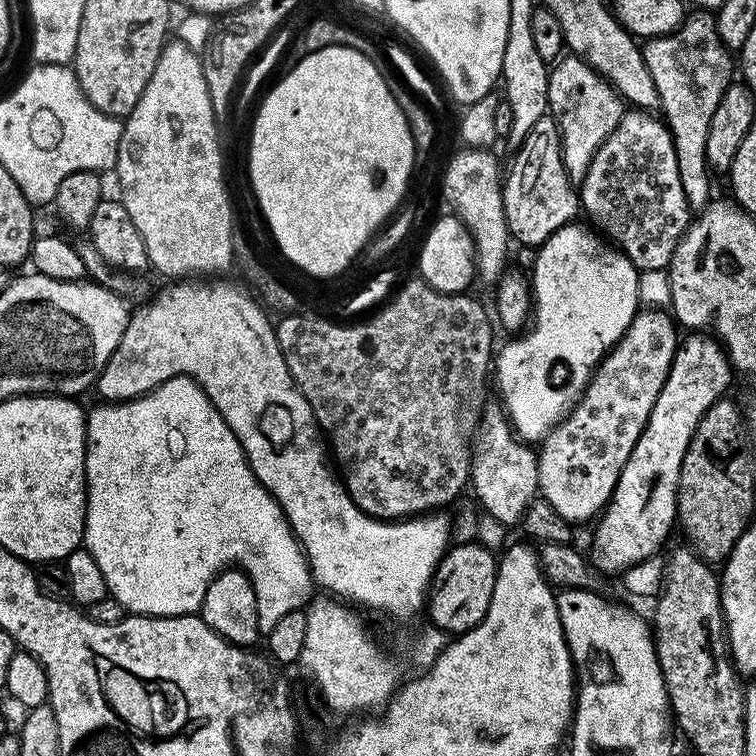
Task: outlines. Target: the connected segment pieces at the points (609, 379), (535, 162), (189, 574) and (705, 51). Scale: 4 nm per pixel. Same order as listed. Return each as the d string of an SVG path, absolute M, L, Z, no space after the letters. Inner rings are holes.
M667 311L637 312L624 337L600 361L600 367L593 372L592 379L584 387L584 392L568 413L568 417L551 428L539 445L539 495L570 525L578 526L591 516L599 517L607 508L612 491L622 474L622 466L626 466L638 438L642 438L642 430L646 430L650 410L654 410L654 402L658 402L658 394L670 374L678 343L676 332L678 333L677 325Z
M551 115L534 122L534 130L526 134L526 142L515 149L512 169L503 177L502 202L506 210L508 235L517 245L539 246L559 228L573 223L581 211L577 185L568 176L562 162L560 131Z
M175 376L162 382L154 390L144 396L135 396L133 400L119 402L100 402L93 412L86 416L86 450L84 451L84 477L88 479L88 505L84 519L83 547L98 562L98 570L102 570L102 578L106 578L109 593L124 608L125 613L137 616L191 616L200 611L200 598L206 594L210 582L226 568L237 567L247 576L253 577L258 585L258 615L261 633L274 630L274 625L285 616L305 607L308 595L314 592L312 572L308 568L308 560L304 557L304 547L300 545L292 532L290 522L282 510L282 506L264 489L262 482L248 465L246 454L238 442L238 438L226 426L222 414L210 402L210 398L200 389L196 381L189 376ZM140 588L153 588L160 596L150 592L140 594Z
M704 10L694 12L694 15L691 13L678 31L662 38L645 41L641 52L646 62L646 70L650 70L650 78L654 78L654 87L658 90L659 111L668 126L668 131L672 134L674 150L678 158L678 174L682 178L682 190L688 199L689 209L698 214L714 196L711 180L713 177L710 175L706 158L706 134L710 134L710 118L714 118L714 110L718 110L718 102L722 102L722 94L726 94L729 84L733 83L733 53L718 38L715 17Z

